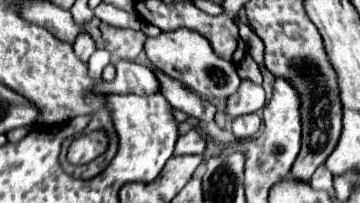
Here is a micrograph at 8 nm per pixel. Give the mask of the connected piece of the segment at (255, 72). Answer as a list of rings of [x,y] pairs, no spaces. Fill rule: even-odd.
[[[247,53],[244,56],[245,61],[242,61],[240,64],[237,66],[237,74],[242,80],[248,79],[256,84],[262,84],[263,78],[262,74],[260,72],[260,68],[258,64],[253,61],[254,59],[252,56]]]

